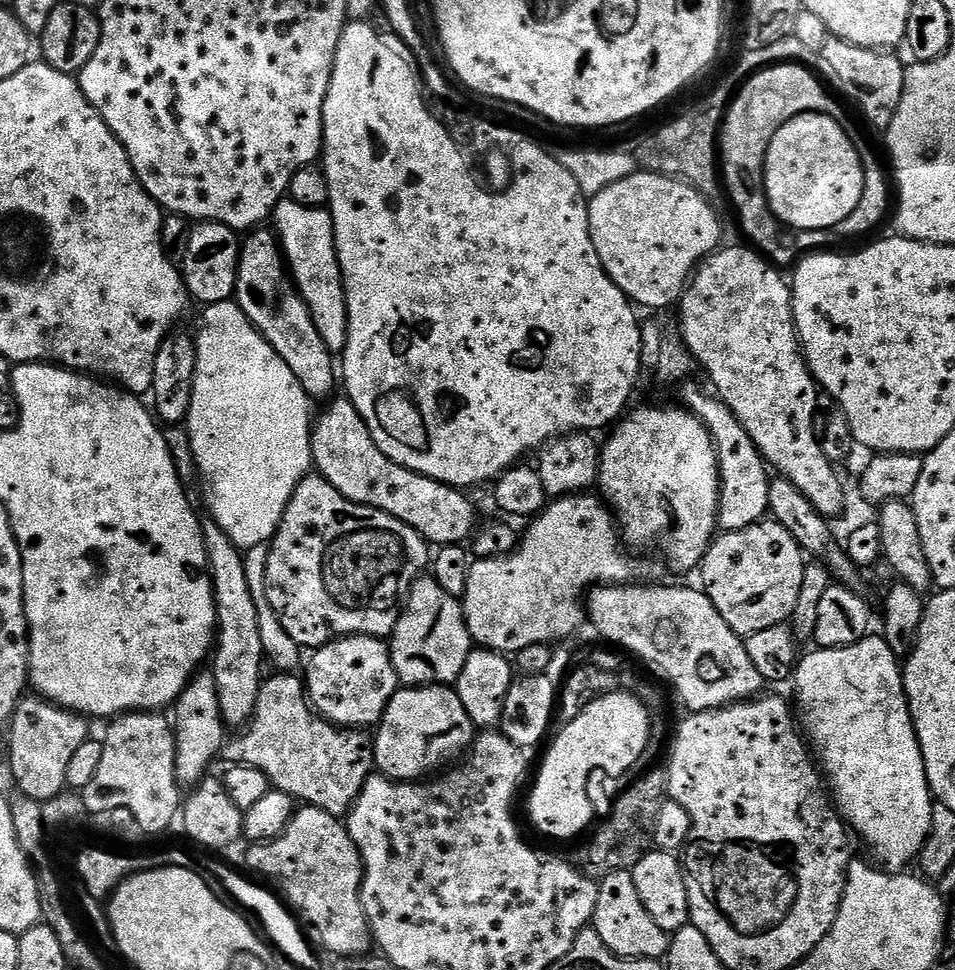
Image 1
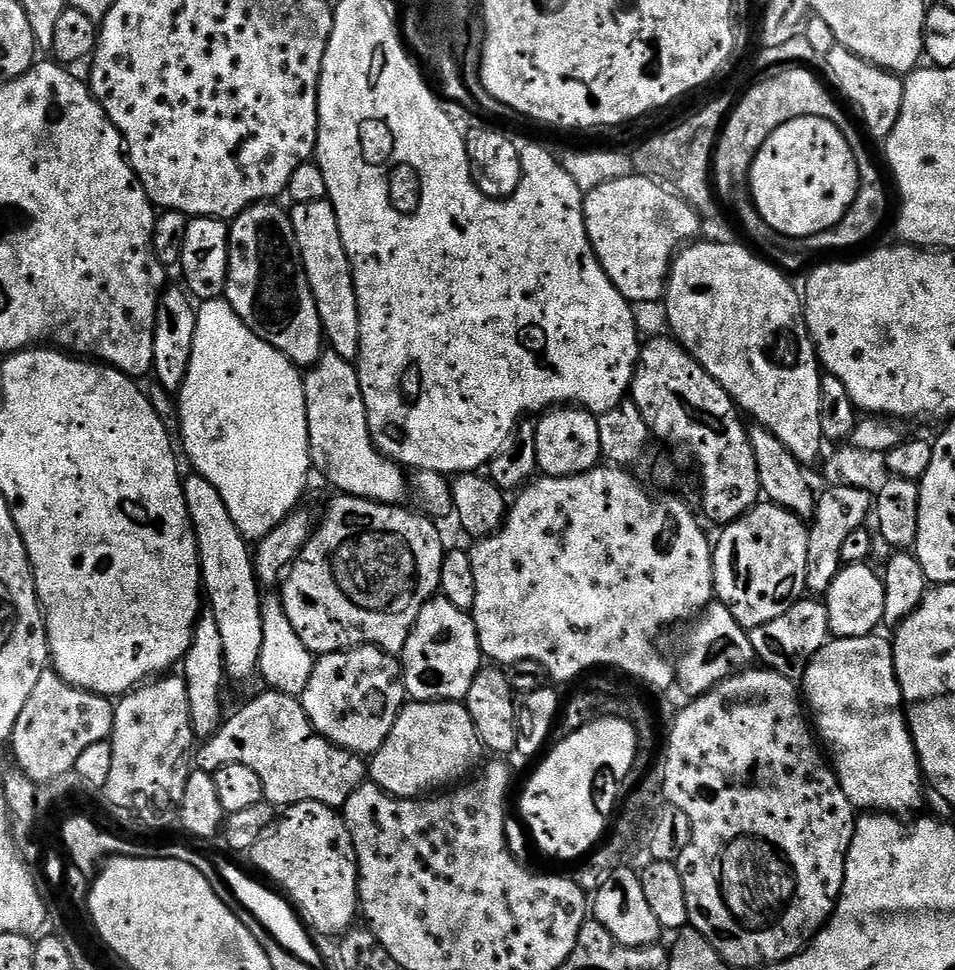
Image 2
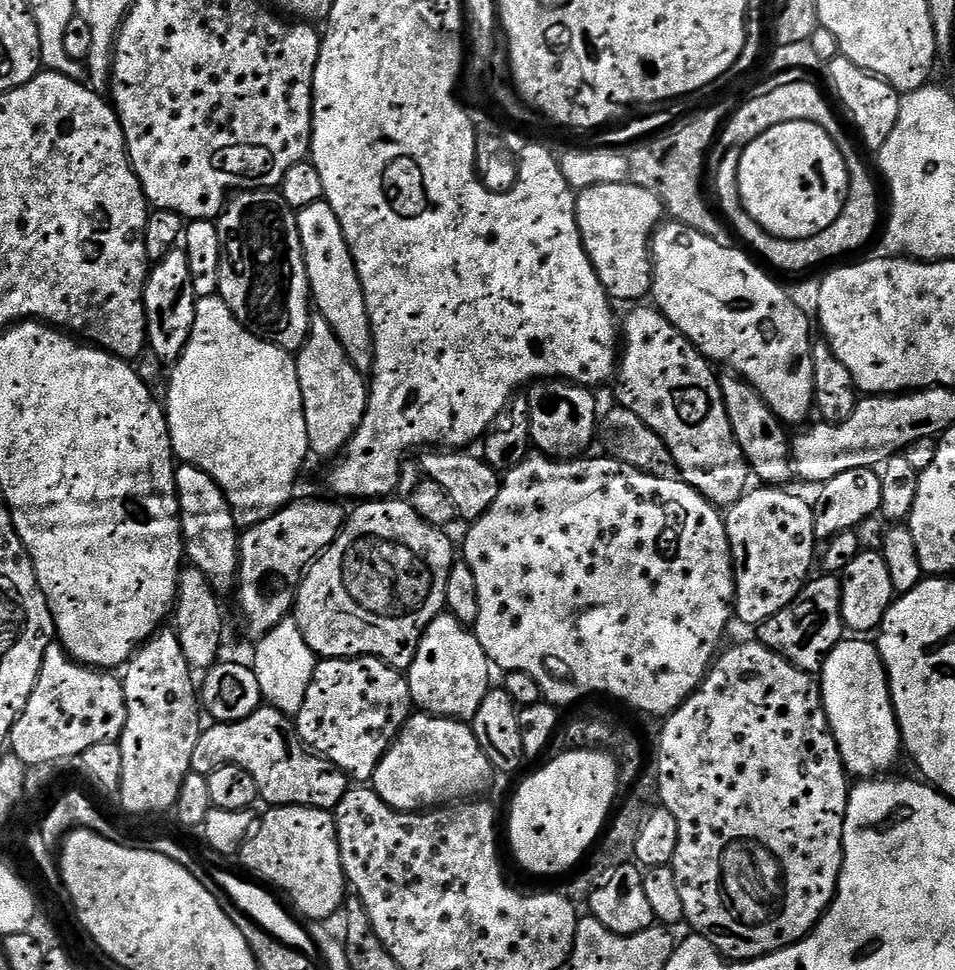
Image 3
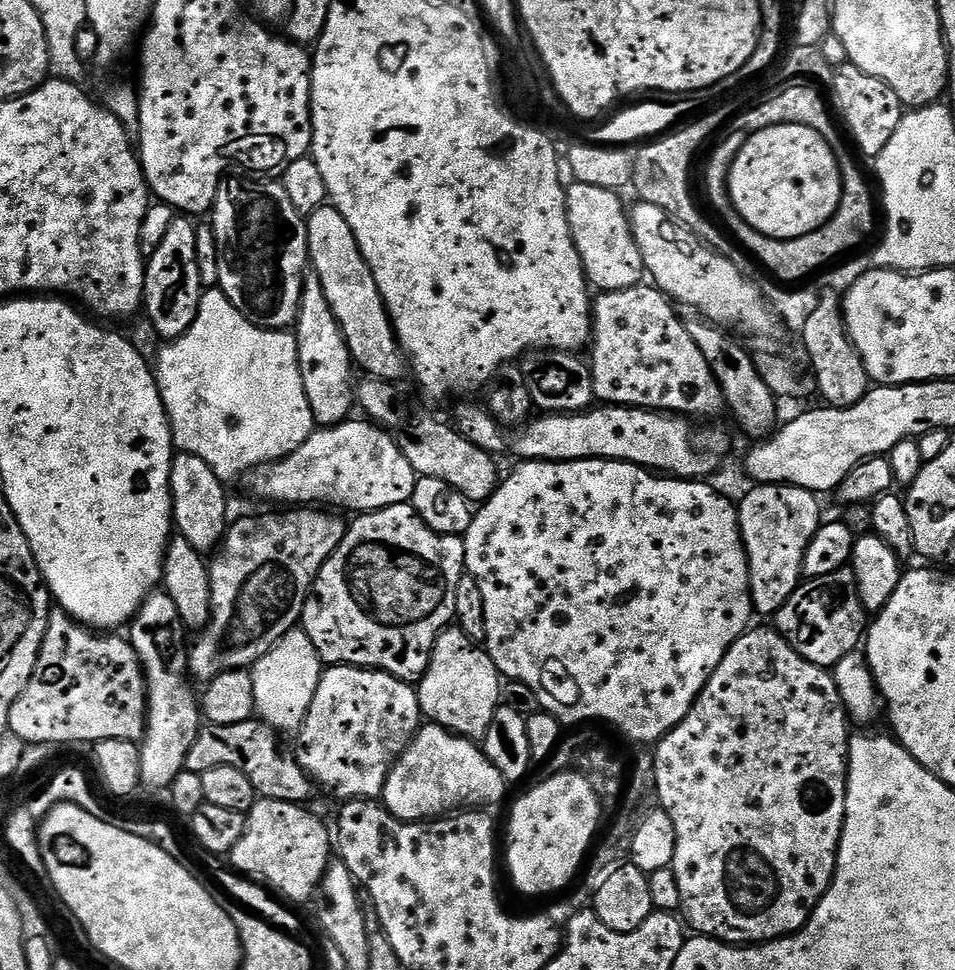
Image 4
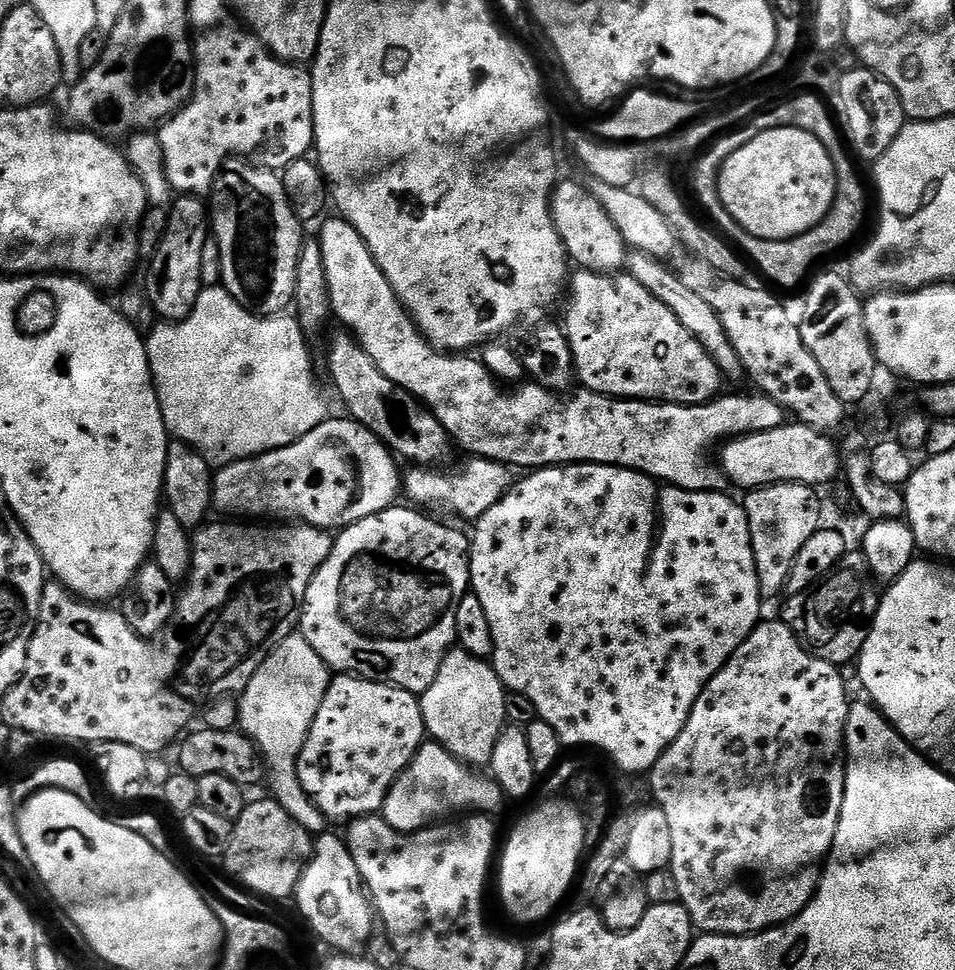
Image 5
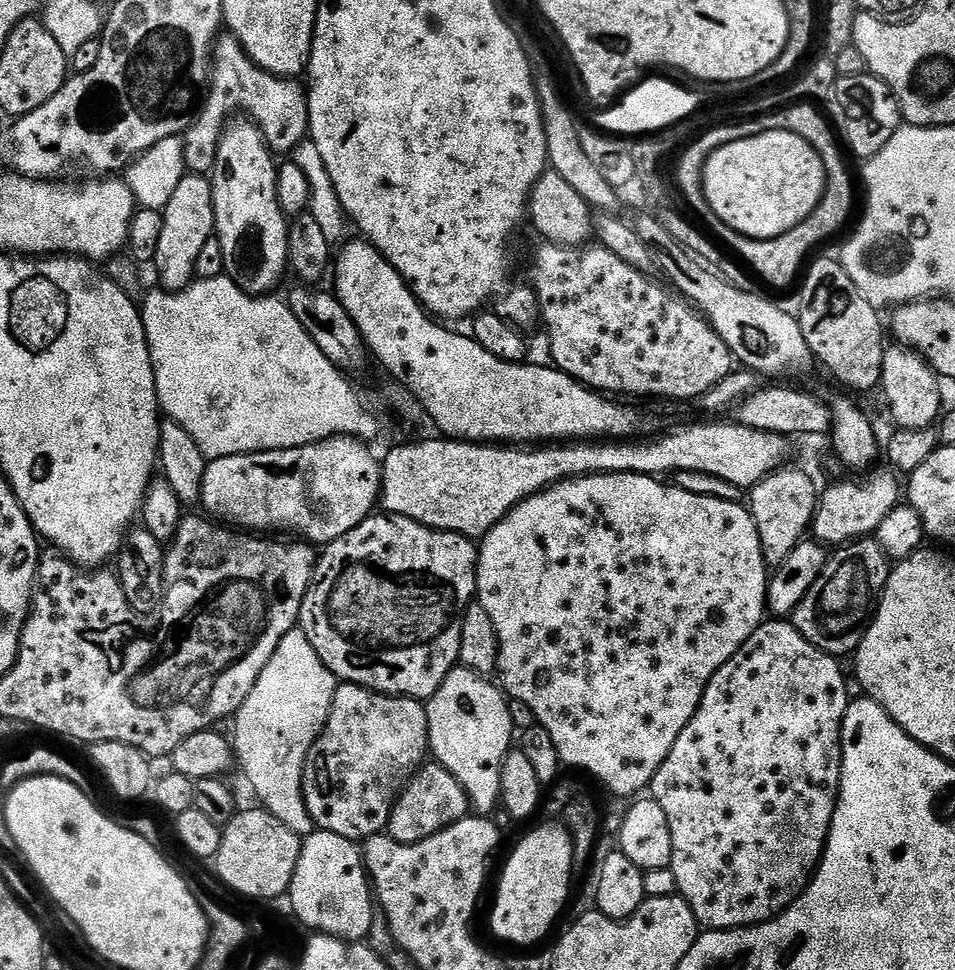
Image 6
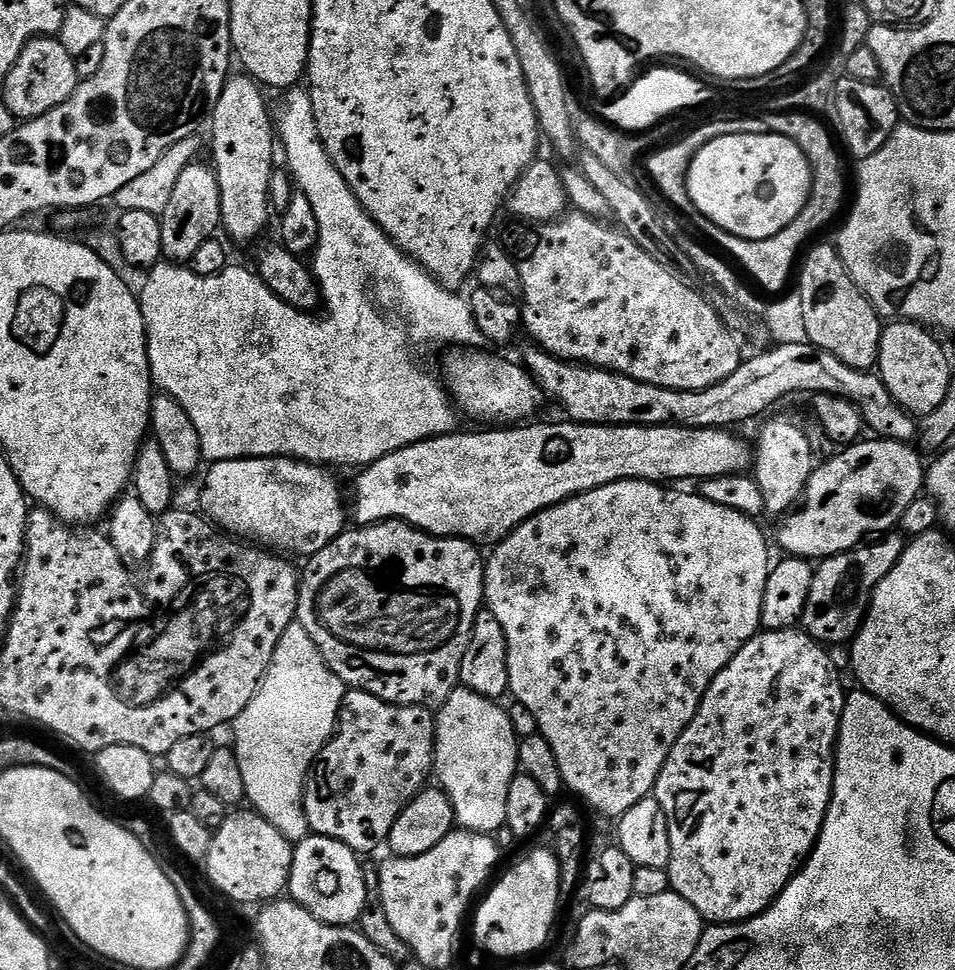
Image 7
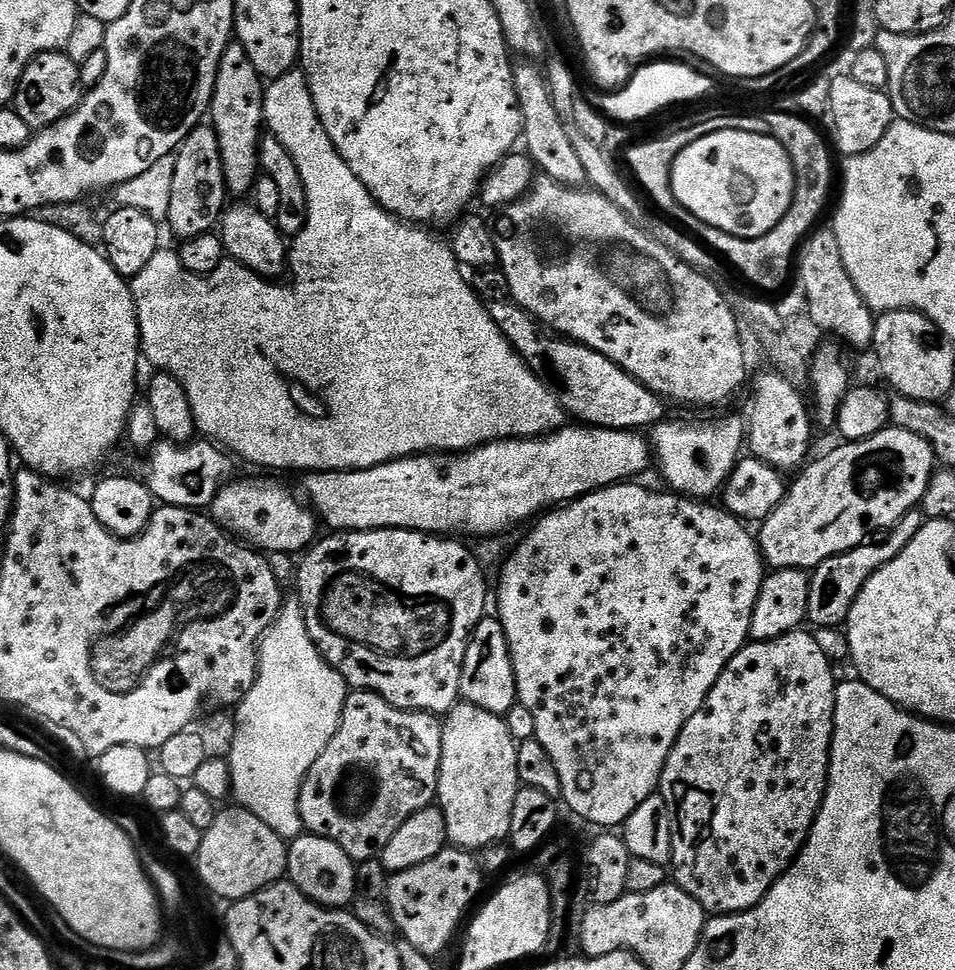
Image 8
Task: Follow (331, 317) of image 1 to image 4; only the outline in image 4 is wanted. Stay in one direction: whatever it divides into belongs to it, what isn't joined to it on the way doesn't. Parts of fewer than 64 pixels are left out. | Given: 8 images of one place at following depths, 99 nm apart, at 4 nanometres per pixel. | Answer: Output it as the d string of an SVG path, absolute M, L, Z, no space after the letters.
M325 206L313 212L306 220L308 226L308 259L311 271L326 290L326 302L334 310L334 318L340 324L346 338L346 346L352 355L352 363L369 377L397 382L406 376L406 357L396 343L392 319L384 305L382 294L374 282L370 266L362 258L358 242L350 226L337 208Z

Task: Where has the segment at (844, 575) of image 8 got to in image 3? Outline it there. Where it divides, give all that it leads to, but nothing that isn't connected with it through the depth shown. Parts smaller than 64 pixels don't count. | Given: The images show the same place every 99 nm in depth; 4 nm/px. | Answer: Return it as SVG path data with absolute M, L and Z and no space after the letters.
M836 574L821 575L821 580L809 579L804 589L796 595L794 602L778 614L766 618L755 629L755 639L765 644L774 654L786 658L798 670L819 673L824 659L845 639L846 629L840 603L842 602L842 580Z

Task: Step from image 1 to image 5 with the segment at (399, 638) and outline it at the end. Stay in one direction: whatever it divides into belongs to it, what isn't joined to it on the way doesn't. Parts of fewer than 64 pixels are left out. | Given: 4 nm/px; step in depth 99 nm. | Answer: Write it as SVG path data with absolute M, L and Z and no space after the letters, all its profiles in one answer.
M463 650L449 651L434 682L420 696L427 735L469 766L491 765L494 746L506 727L506 689L491 663Z

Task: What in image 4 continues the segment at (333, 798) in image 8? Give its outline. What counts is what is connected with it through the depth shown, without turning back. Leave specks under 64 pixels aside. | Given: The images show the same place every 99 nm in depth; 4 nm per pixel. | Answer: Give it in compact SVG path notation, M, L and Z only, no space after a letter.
M328 666L321 671L294 755L317 785L332 788L341 801L371 800L383 793L388 771L421 727L420 693L409 681L373 668Z

